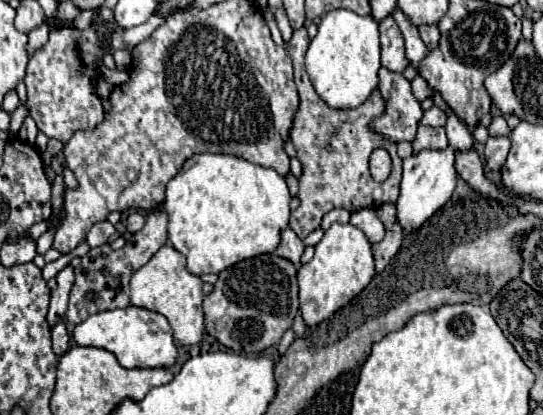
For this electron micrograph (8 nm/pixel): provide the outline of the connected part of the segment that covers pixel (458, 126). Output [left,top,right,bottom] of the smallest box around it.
[430,90,474,150]

